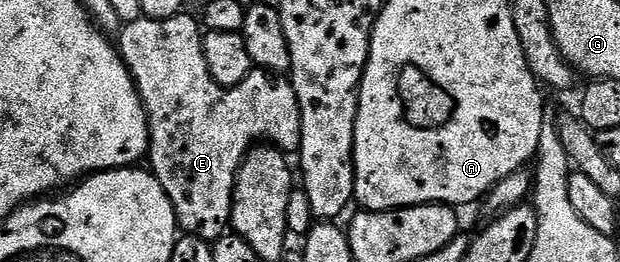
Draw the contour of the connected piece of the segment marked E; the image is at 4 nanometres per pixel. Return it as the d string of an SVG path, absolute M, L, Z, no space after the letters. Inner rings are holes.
M174 18L171 20L147 20L139 19L126 23L119 33L119 51L121 60L133 76L133 81L137 84L137 92L141 96L141 101L145 107L145 116L149 120L149 155L147 157L148 167L154 176L163 186L167 198L171 198L171 206L177 215L177 222L182 233L198 236L201 240L216 242L226 235L233 219L233 187L237 181L237 172L241 169L241 163L245 161L245 155L250 148L258 142L268 142L272 147L281 149L286 154L296 153L301 146L301 115L299 114L299 102L295 98L295 90L292 83L284 75L270 74L264 70L254 70L243 82L239 82L234 88L221 88L211 78L207 70L207 58L203 54L203 28L196 19L185 18L181 20Z

